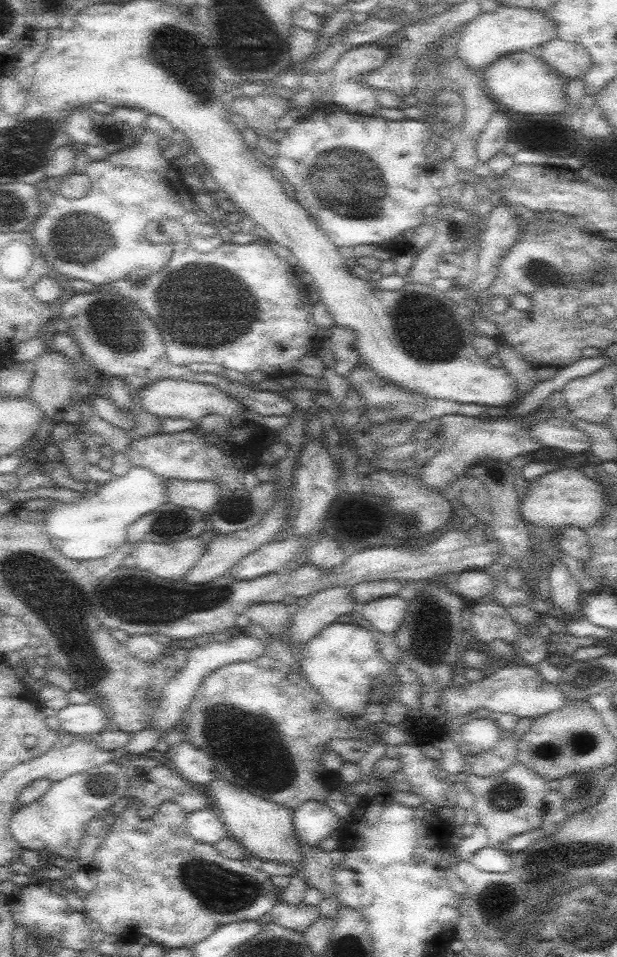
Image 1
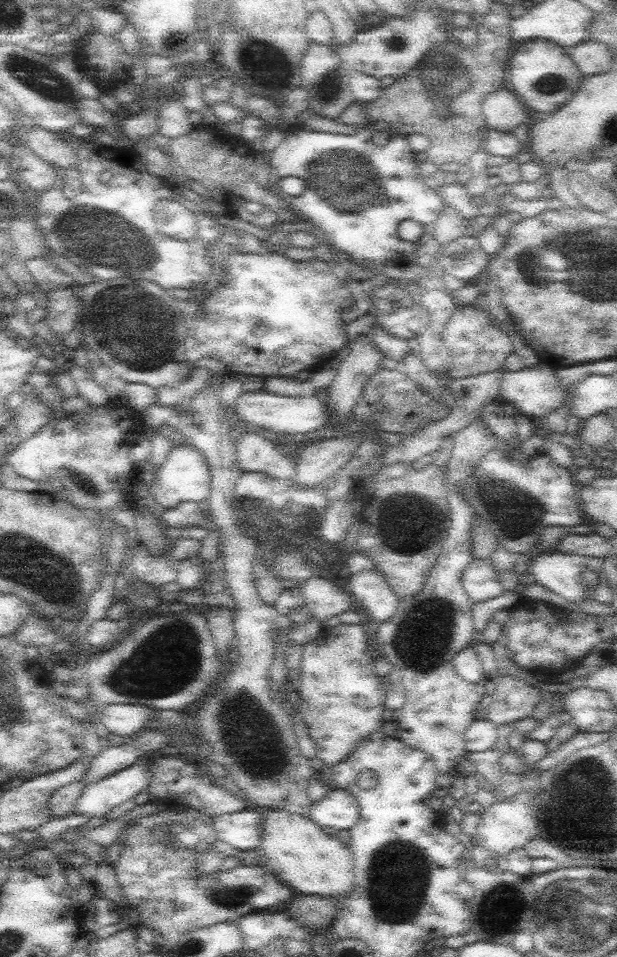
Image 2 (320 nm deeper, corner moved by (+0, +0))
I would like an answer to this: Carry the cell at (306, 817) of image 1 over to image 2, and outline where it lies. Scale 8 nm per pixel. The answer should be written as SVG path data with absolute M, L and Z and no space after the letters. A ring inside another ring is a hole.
M333 789L319 802L313 804L310 818L320 827L350 831L360 817L360 806L354 794L343 789Z

